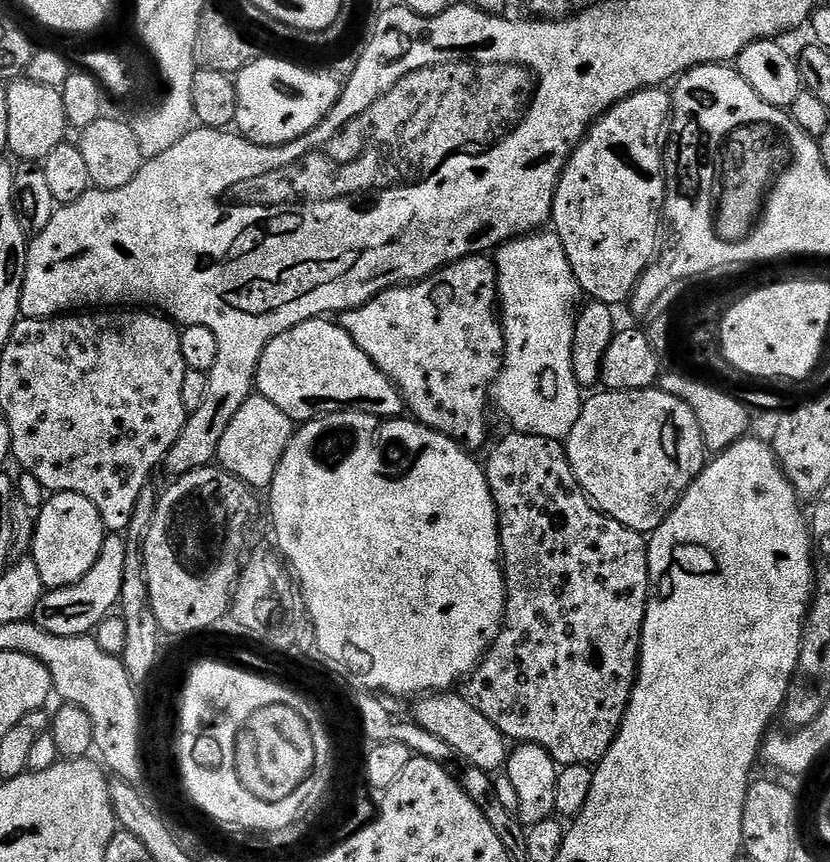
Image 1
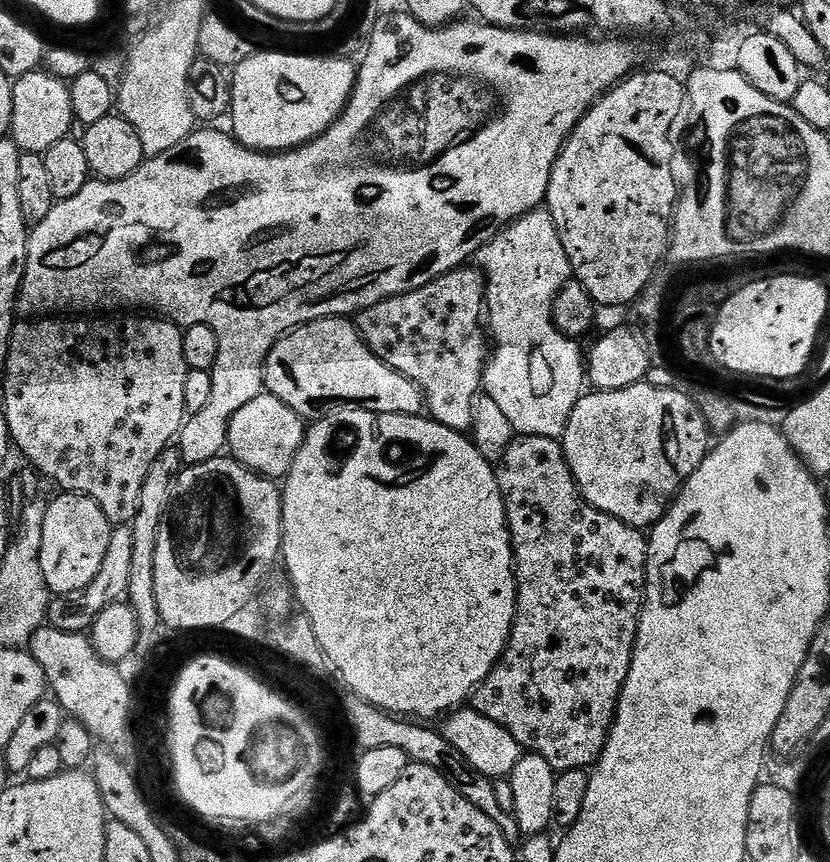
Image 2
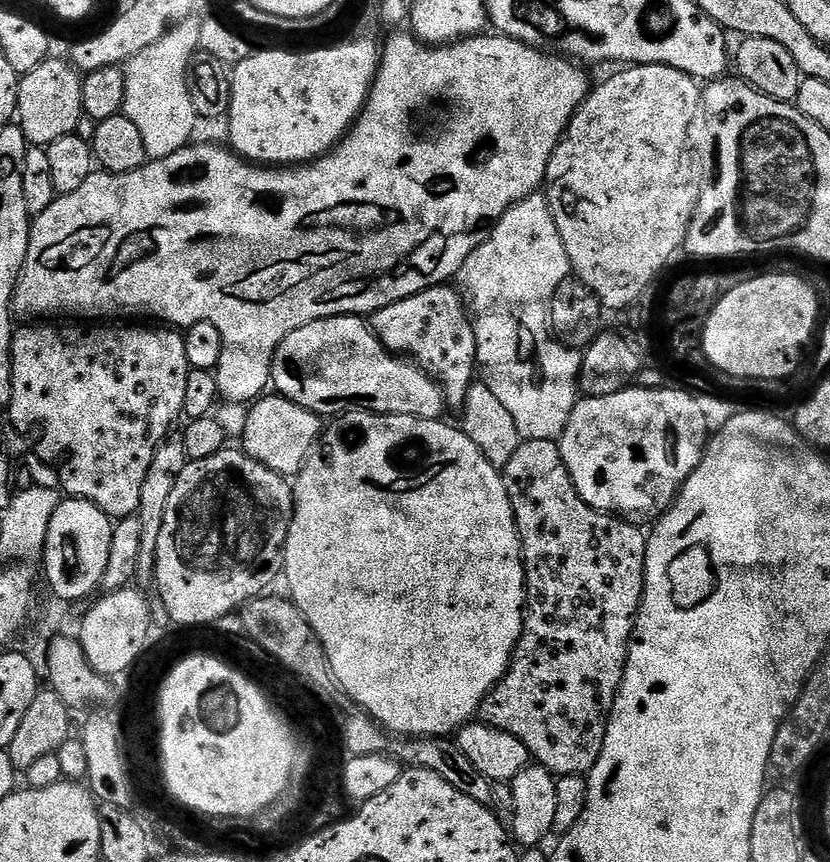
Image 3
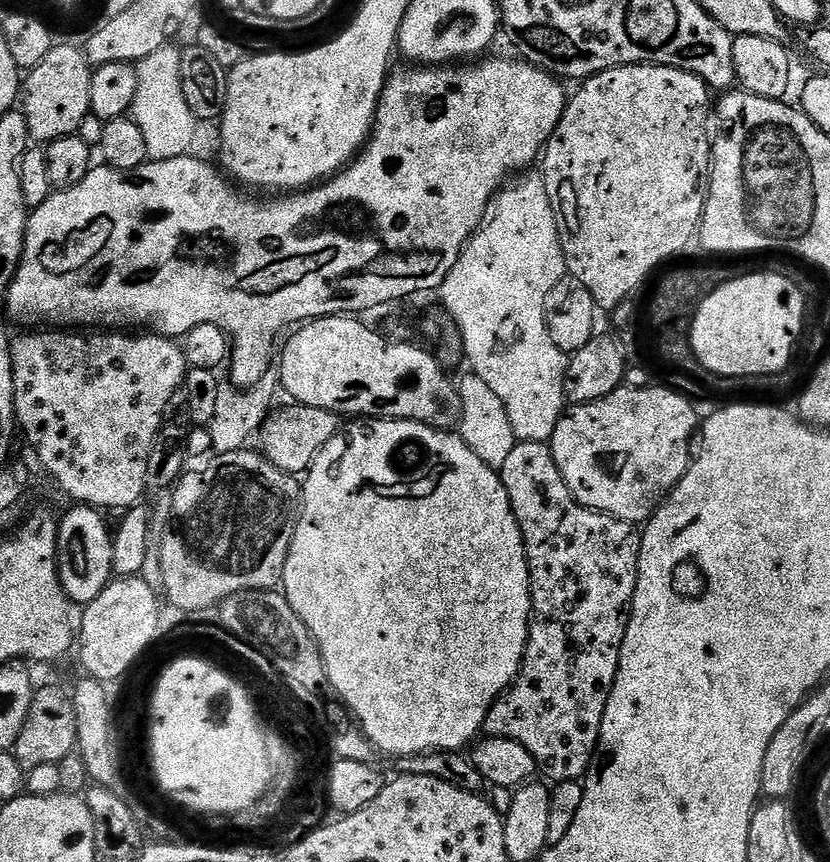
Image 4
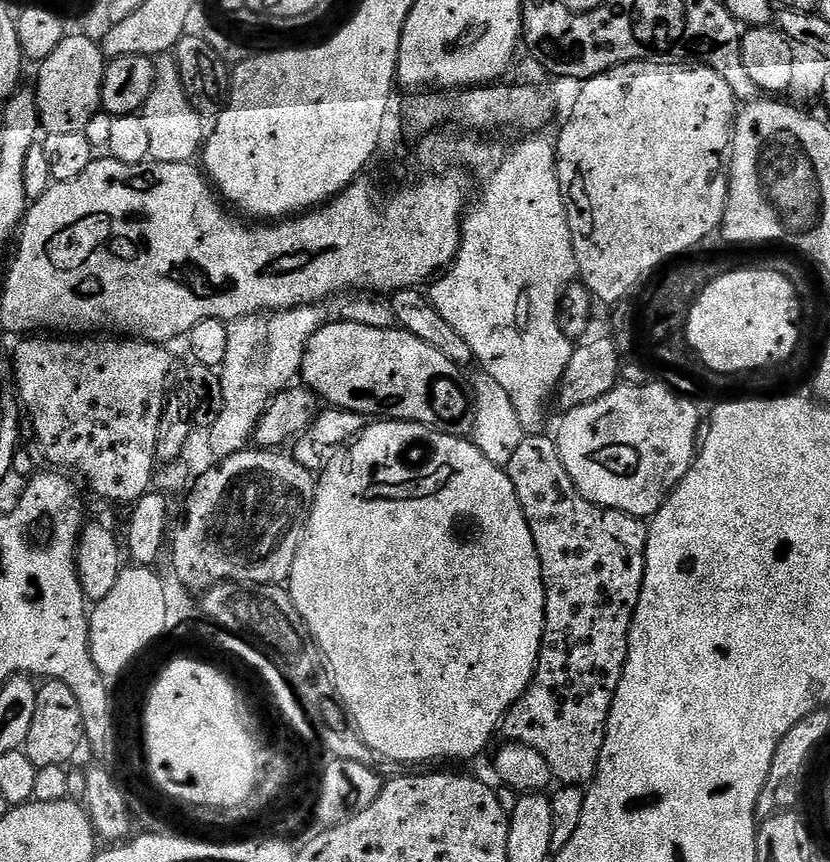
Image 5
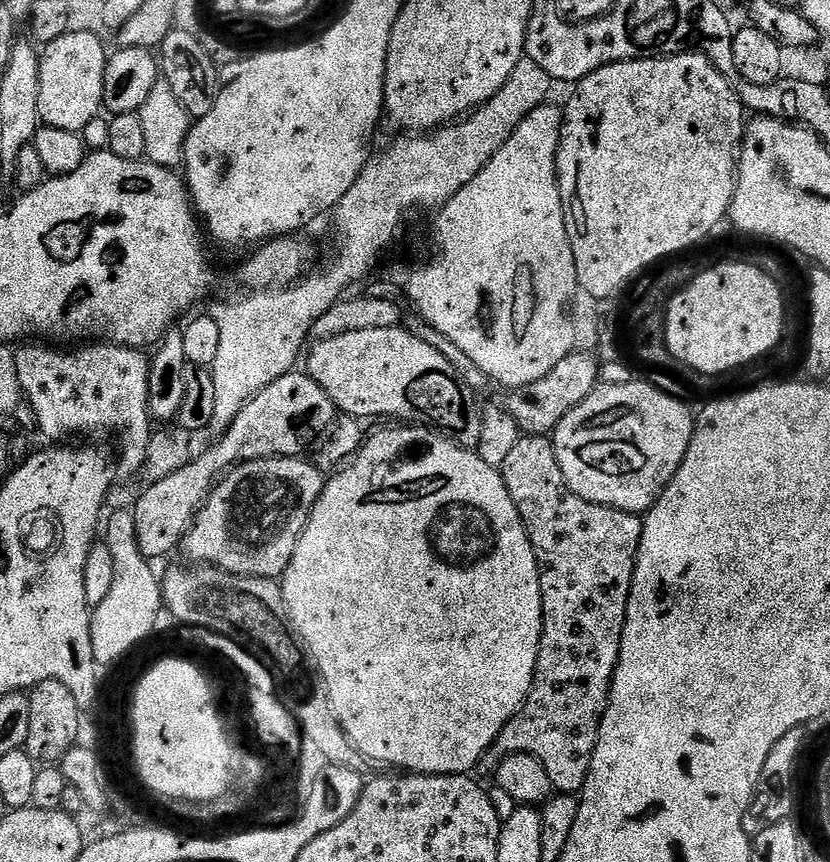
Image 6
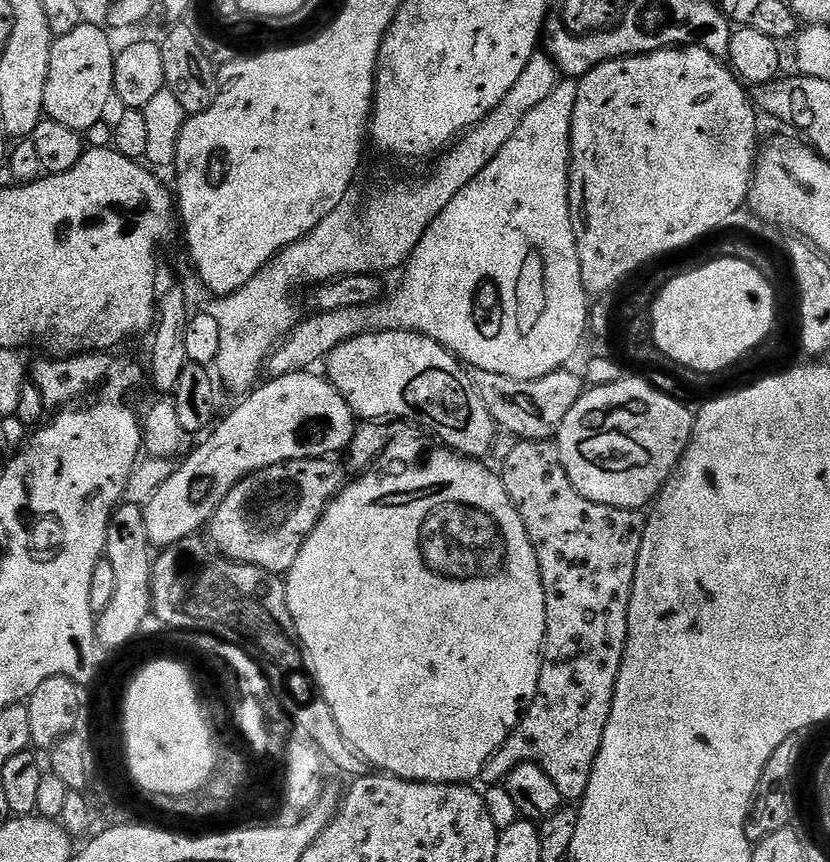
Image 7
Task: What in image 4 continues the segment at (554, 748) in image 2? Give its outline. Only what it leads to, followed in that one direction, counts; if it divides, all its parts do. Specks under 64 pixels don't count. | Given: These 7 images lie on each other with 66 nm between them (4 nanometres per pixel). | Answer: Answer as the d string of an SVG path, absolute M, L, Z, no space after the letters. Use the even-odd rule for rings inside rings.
M529 440L517 442L507 457L505 465L498 470L498 475L512 503L516 521L522 530L524 549L528 555L528 569L532 579L532 622L528 625L528 645L524 651L524 661L520 672L509 688L490 706L490 710L486 714L484 732L489 737L501 736L526 746L526 750L530 750L530 754L536 759L537 769L541 773L545 772L549 776L549 778L547 777L549 781L580 780L593 767L594 757L597 755L600 743L602 718L606 714L606 702L610 698L613 686L616 685L620 651L626 634L634 590L638 582L641 533L638 531L637 525L629 524L627 520L619 520L616 516L608 516L604 512L595 512L593 508L587 508L578 503L572 497L571 490L566 486L566 482L552 457L551 447L547 443L539 444Z

